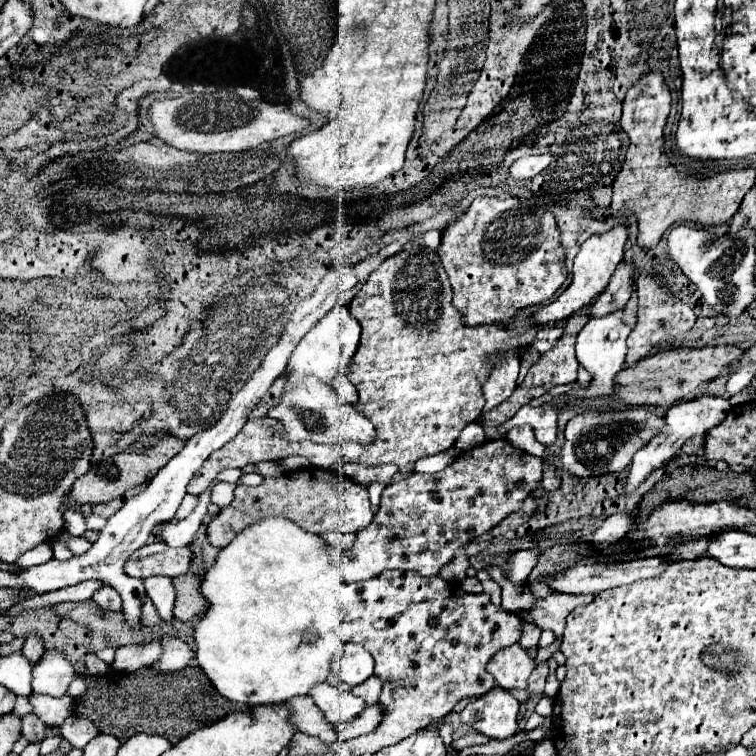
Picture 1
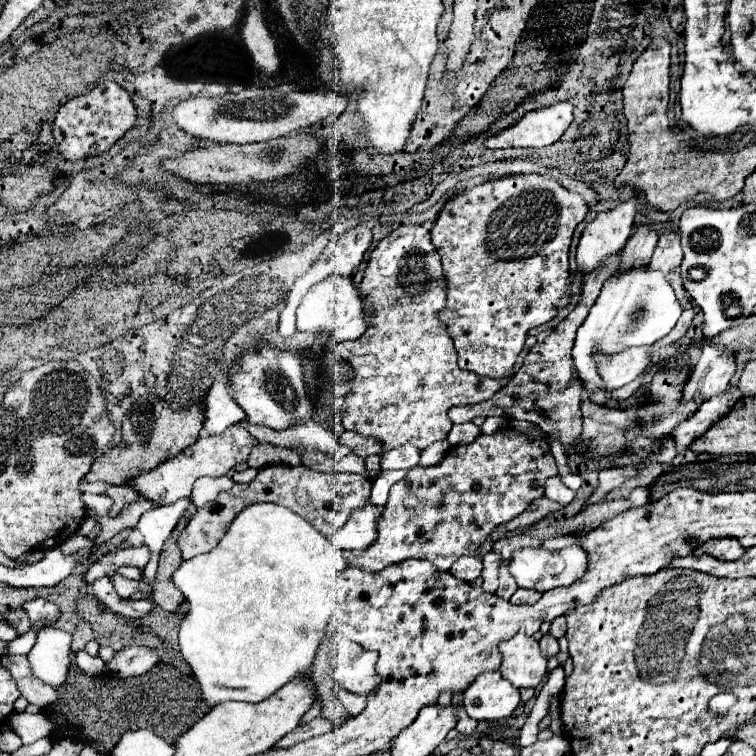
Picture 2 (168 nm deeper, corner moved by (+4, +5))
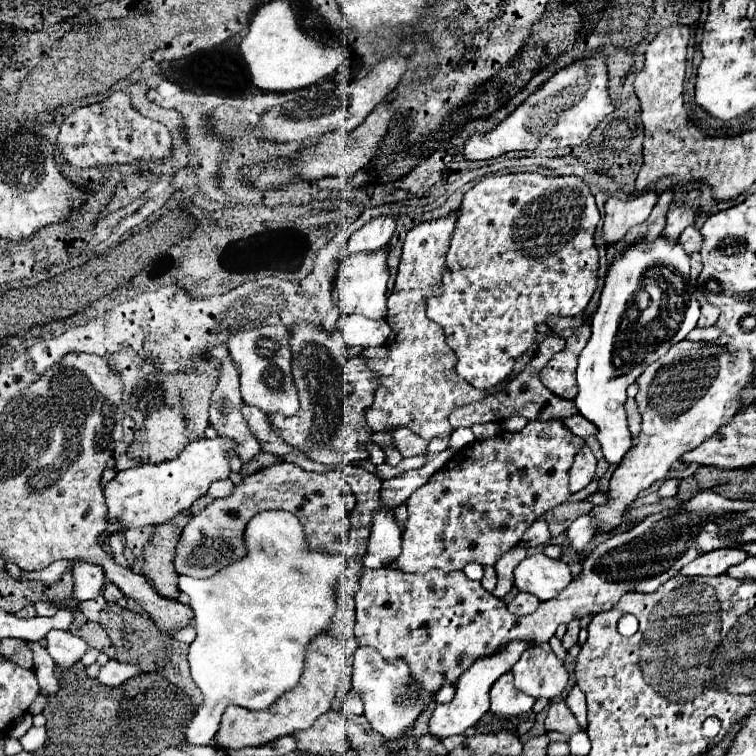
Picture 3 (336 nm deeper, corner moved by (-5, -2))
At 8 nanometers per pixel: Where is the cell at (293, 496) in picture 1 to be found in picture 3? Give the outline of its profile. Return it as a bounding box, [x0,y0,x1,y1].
[175,463,353,579]

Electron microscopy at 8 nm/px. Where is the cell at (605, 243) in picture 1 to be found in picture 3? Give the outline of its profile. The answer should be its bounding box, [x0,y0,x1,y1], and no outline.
[603,189,657,243]

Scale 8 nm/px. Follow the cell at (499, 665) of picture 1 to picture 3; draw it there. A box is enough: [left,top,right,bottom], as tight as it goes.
[513,643,569,697]

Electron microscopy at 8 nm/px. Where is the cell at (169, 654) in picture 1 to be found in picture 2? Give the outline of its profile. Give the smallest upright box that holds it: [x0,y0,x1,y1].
[106,646,160,678]

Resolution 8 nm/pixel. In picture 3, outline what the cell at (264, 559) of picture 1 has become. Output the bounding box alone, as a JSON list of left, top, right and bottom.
[179,511,345,747]

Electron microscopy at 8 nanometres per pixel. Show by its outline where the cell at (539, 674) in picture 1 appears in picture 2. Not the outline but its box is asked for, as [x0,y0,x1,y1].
[540,634,558,658]

